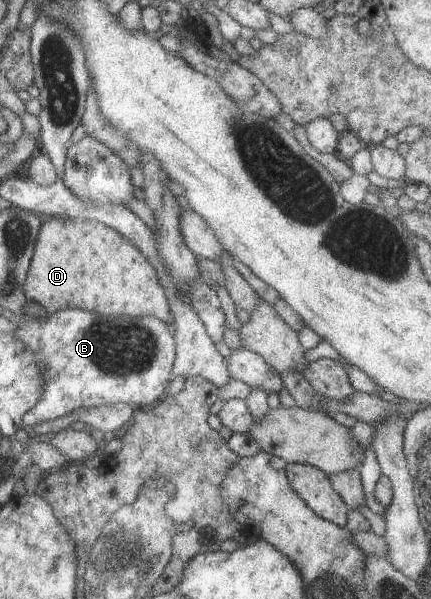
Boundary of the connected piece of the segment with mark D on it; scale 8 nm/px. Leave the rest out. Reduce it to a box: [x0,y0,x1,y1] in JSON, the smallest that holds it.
[23,218,174,325]

